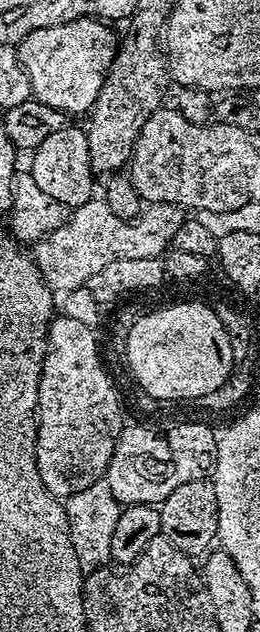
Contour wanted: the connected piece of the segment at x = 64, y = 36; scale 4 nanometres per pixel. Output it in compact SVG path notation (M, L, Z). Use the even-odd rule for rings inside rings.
M82 17L48 29L34 29L17 46L19 63L31 81L34 100L60 109L64 115L86 114L92 107L115 58L117 33L93 17Z

